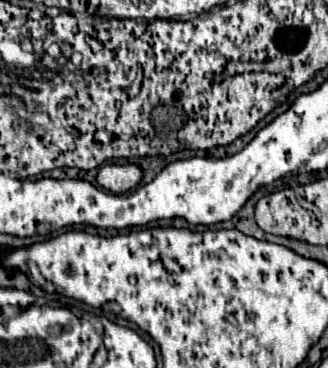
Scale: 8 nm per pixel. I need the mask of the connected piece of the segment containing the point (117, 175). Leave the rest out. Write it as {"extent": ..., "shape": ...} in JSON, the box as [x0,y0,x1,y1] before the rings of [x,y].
{"extent":[97,164,143,194],"shape":[[[105,164],[97,174],[97,182],[111,194],[127,194],[141,182],[143,170],[137,164]]]}

